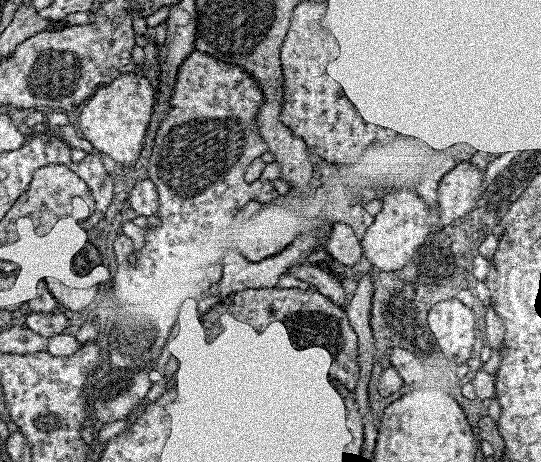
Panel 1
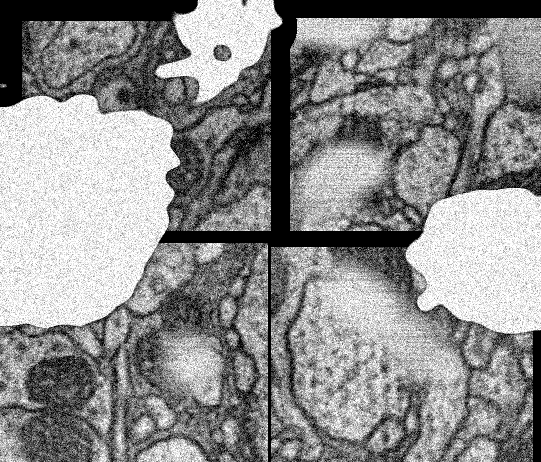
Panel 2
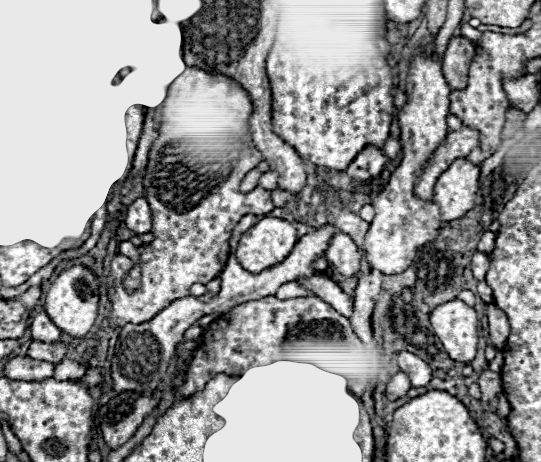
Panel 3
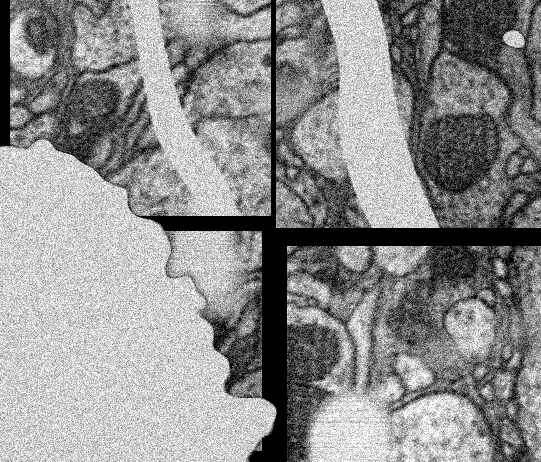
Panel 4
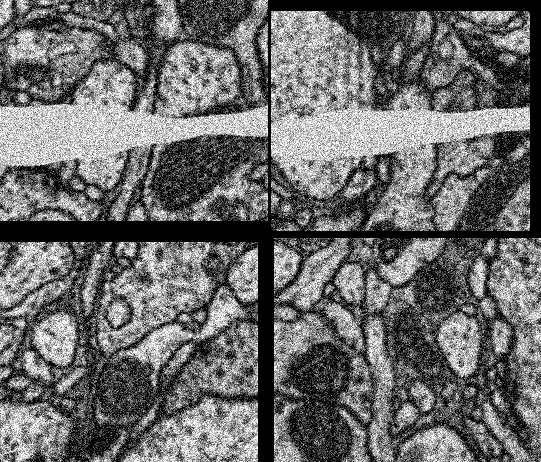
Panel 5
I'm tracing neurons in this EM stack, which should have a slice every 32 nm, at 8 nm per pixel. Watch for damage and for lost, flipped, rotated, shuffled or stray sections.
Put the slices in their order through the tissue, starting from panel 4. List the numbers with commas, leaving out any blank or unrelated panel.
4, 1, 3, 2, 5

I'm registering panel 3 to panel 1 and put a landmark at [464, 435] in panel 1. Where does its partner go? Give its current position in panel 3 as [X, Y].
[474, 434]

